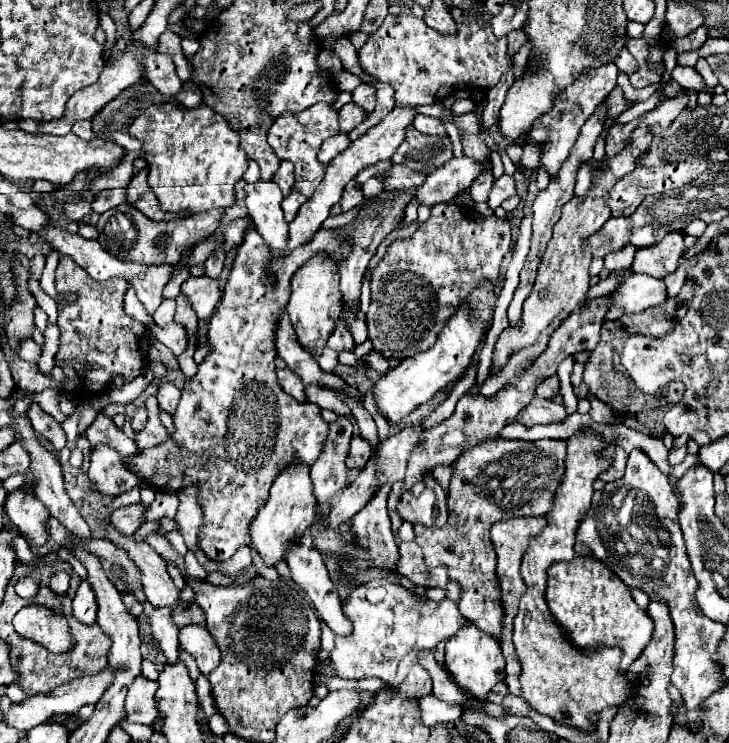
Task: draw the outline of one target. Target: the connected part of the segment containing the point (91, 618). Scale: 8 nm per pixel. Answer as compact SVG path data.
M82 581L80 589L72 601L74 607L74 617L78 621L82 621L84 625L94 625L96 623L96 611L98 611L98 603L94 601L94 591L90 589L90 583Z

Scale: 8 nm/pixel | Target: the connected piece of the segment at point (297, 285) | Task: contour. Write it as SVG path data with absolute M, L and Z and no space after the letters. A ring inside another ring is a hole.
M320 255L314 261L308 261L306 265L302 265L302 269L298 269L290 281L292 285L292 295L288 301L288 315L290 321L294 325L294 331L298 335L298 341L302 347L306 349L324 349L328 337L334 333L338 321L344 321L344 325L348 327L352 339L356 345L364 343L368 339L368 331L366 331L366 313L360 309L360 305L346 305L342 301L342 293L340 293L340 273L338 273L338 265L334 259L330 259L328 255Z

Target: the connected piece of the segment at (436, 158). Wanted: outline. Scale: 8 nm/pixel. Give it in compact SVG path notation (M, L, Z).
M414 127L406 129L406 139L392 157L394 163L408 165L414 171L426 169L428 173L438 169L438 165L444 165L448 159L452 159L450 139L442 141L442 137L428 137Z

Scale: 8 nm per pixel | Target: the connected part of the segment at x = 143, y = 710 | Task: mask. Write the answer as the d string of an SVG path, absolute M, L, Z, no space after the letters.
M144 675L136 677L134 683L128 687L128 697L126 697L126 709L134 711L136 717L146 717L148 725L154 723L158 717L158 709L154 709L154 693L158 689L156 681L146 679Z

